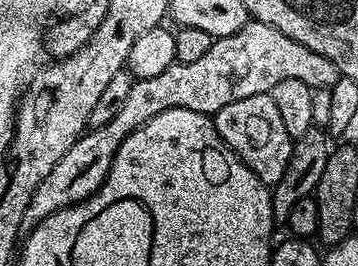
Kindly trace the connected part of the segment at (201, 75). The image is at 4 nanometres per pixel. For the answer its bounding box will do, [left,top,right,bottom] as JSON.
[23,20,340,230]

